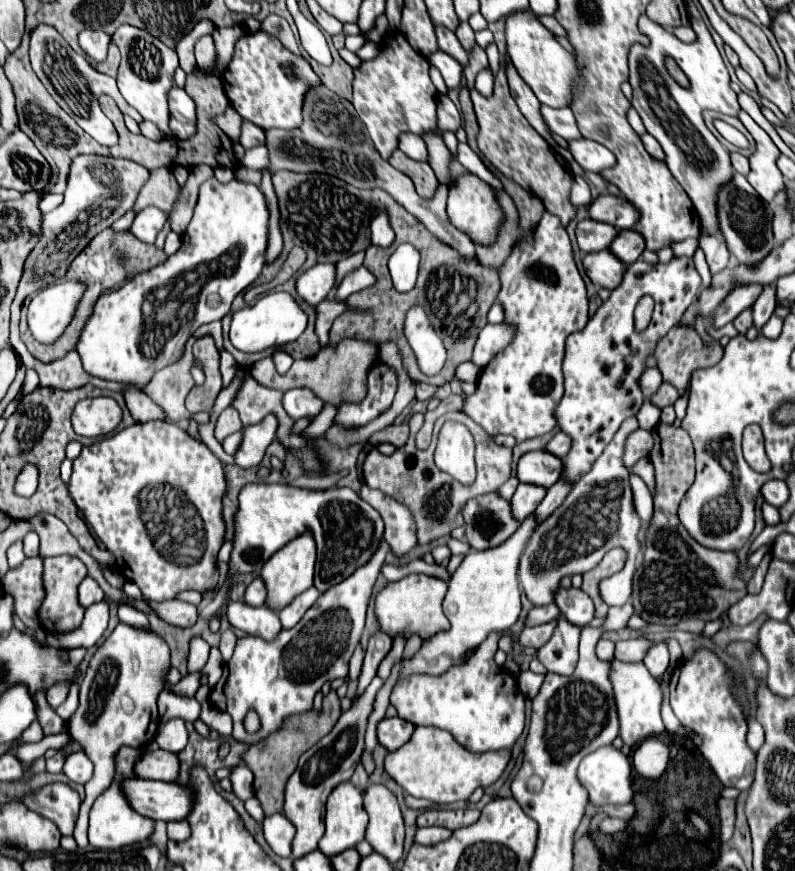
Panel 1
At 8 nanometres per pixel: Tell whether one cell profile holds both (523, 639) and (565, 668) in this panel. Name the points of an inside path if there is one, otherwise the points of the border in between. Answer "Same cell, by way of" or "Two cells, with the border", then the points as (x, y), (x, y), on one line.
Two cells, with the border (538, 649), (552, 636), (556, 627), (555, 621)

